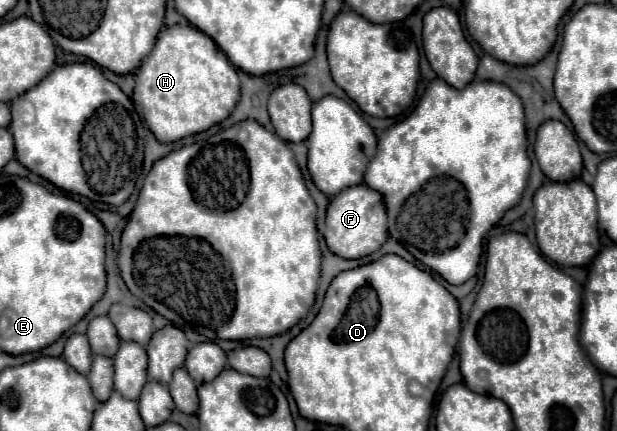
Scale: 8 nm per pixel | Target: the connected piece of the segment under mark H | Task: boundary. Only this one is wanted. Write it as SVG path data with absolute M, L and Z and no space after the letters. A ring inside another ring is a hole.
M169 26L163 28L157 36L153 52L141 62L135 72L136 85L133 96L134 103L141 104L143 116L149 130L155 134L159 142L177 142L185 136L203 132L219 122L223 122L235 108L239 100L239 76L227 56L217 48L217 44L201 30L193 26Z

